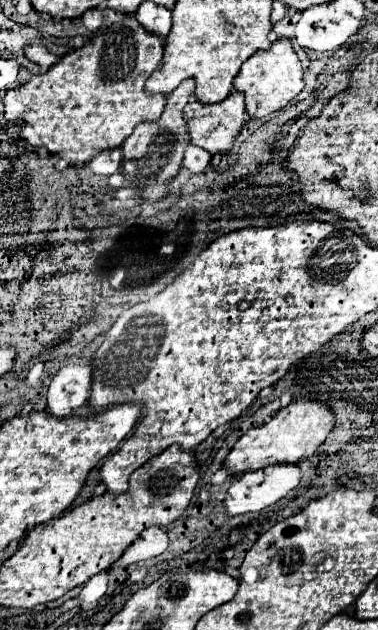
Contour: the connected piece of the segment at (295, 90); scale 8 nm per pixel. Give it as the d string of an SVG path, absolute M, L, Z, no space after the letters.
M278 39L268 51L254 53L248 61L244 61L240 73L234 79L234 89L244 93L246 111L252 119L262 119L274 111L284 109L304 89L302 67L290 45L290 39Z

